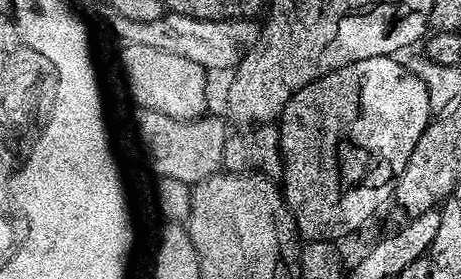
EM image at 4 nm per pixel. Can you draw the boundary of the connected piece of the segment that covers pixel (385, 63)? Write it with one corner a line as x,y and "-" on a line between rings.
371,56
371,60
355,60
347,68
327,72
319,80
299,88
281,109
279,123
279,189
285,208
302,239
333,242
353,234
372,214
390,205
396,195
399,176
419,144
419,136
431,121
431,100
423,80
404,61
393,56

